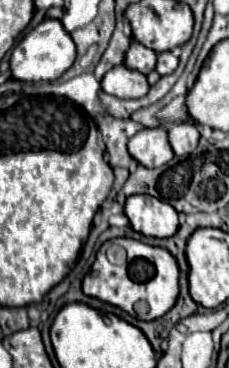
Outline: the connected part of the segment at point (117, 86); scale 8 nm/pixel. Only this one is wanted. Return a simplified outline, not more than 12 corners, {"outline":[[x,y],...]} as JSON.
{"outline":[[116,66],[100,80],[102,92],[142,98],[150,86],[144,74]]}

